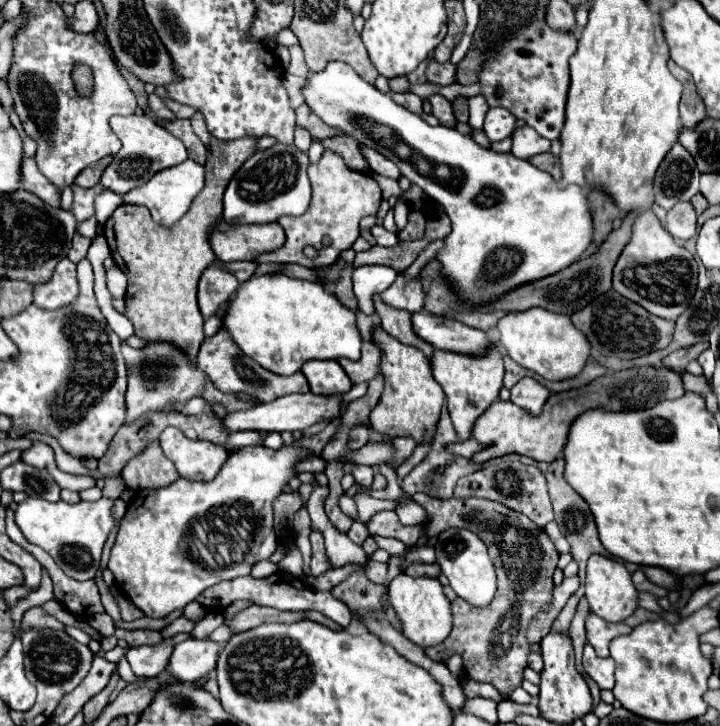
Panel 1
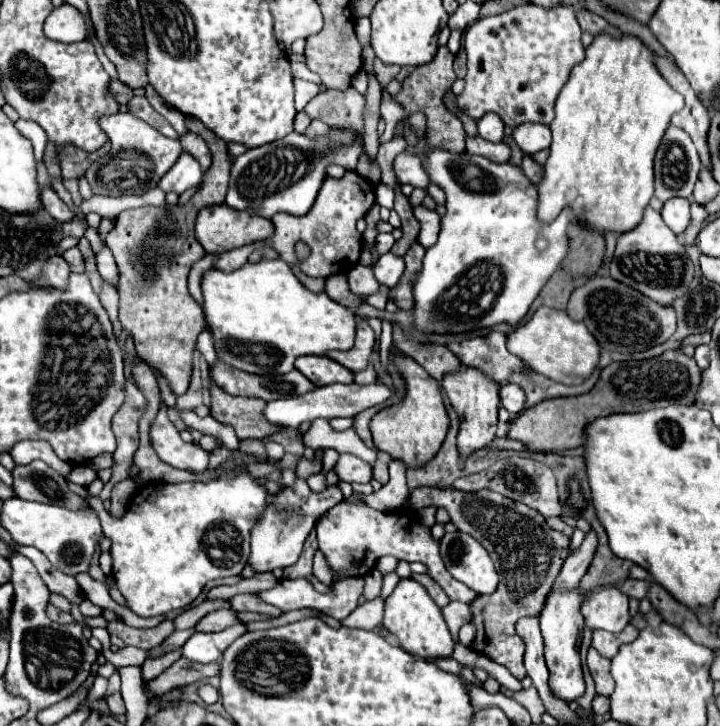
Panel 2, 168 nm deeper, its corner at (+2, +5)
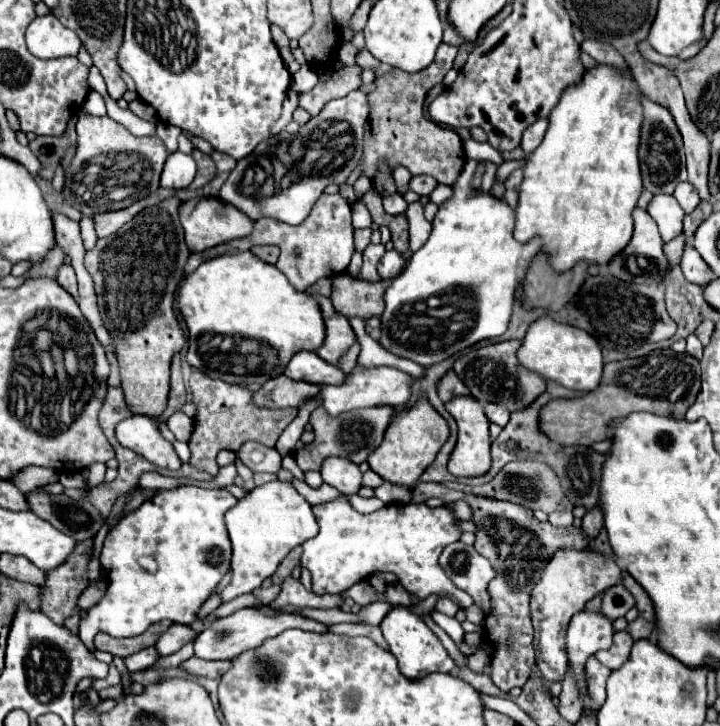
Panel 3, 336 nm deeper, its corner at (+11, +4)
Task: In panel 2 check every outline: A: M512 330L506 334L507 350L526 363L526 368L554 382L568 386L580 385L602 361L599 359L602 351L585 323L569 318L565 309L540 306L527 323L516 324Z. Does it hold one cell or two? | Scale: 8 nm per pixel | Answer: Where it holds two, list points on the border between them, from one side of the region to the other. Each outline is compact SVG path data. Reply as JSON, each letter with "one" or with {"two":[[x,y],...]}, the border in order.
{"A":"one"}

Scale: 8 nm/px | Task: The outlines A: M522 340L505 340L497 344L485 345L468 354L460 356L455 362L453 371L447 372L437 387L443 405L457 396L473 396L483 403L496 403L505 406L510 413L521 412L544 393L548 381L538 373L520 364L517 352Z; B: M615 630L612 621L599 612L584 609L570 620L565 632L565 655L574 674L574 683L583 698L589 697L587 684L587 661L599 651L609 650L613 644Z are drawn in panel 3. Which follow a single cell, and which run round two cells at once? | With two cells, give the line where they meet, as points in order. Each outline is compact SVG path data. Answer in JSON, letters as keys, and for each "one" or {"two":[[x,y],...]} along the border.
{"A":{"two":[[453,371],[463,383],[471,394]]},"B":"one"}

